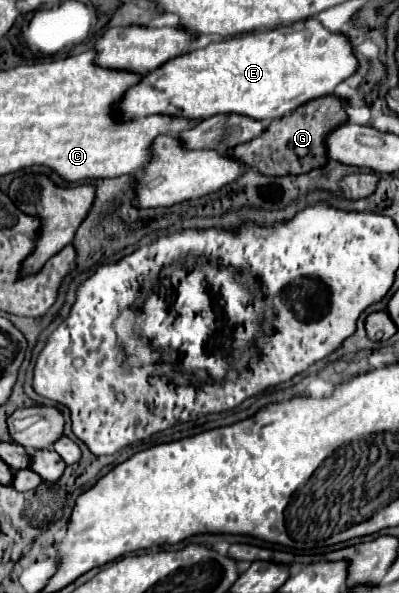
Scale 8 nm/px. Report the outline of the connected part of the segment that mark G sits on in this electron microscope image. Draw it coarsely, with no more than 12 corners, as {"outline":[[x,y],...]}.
{"outline":[[314,98],[230,150],[262,174],[328,162],[326,138],[348,124],[346,100]]}

